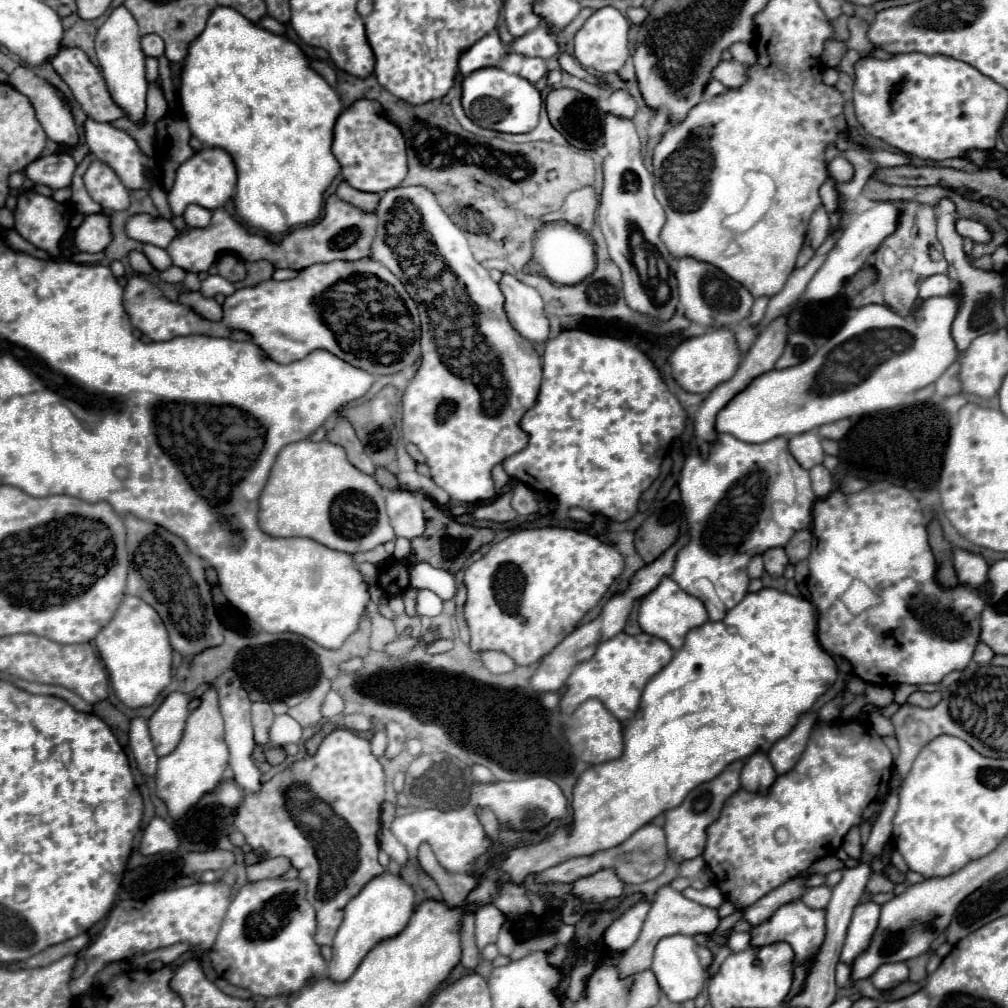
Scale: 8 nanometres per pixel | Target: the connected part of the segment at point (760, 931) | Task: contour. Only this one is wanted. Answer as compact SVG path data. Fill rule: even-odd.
M798 900L798 902L790 902L790 904L780 906L770 920L752 928L752 946L766 946L766 944L774 944L774 942L784 940L794 948L796 964L800 964L806 958L816 956L818 948L824 942L824 934L826 934L826 930L824 930L824 910L812 910L802 900Z

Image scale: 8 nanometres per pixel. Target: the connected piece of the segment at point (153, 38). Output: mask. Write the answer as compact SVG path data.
M148 34L142 38L142 50L146 56L162 56L164 54L164 40L158 34Z

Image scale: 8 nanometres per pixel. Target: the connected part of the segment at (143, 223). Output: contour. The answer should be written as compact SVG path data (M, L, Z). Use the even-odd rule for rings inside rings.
M136 214L126 222L126 234L132 240L148 242L158 248L166 248L174 240L176 228L172 226L170 220L154 218L150 214Z

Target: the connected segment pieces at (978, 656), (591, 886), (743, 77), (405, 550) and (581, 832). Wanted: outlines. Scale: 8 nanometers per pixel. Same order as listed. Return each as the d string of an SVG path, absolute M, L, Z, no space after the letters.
M978 642L976 652L974 652L974 662L978 662L978 664L988 664L992 658L994 658L994 652L992 652L984 642Z
M602 870L574 882L574 892L580 898L592 900L592 902L602 902L606 898L622 896L622 888L624 888L624 882L620 882L612 870Z
M720 62L714 68L714 78L720 80L722 84L726 84L728 88L736 88L742 86L744 82L748 82L748 68L740 62Z
M398 538L398 540L396 540L396 550L394 550L396 560L404 560L404 558L408 558L410 552L412 552L412 548L410 548L410 540L406 540L406 538Z
M762 588L760 592L746 594L740 604L728 610L724 620L706 622L704 626L690 630L682 650L678 650L672 662L648 682L642 692L640 710L634 720L624 726L622 758L588 768L576 782L572 800L574 830L570 834L558 830L552 838L536 846L512 848L506 856L500 856L496 868L486 872L484 880L468 896L468 910L490 904L492 896L498 892L498 882L522 884L530 872L544 872L572 856L586 856L618 846L658 814L680 806L690 790L700 786L700 782L716 778L724 766L760 750L768 752L778 738L790 734L798 718L828 692L836 678L836 662L822 650L816 638L816 614L810 600L776 588Z

